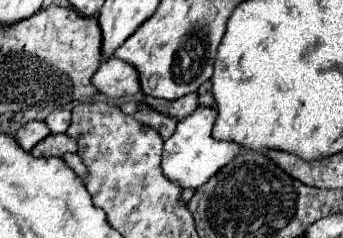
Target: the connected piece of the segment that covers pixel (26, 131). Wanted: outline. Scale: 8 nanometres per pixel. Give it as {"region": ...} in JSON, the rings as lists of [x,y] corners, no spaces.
{"region":[[[32,120],[32,122],[26,122],[24,126],[20,126],[20,130],[16,132],[16,140],[18,144],[30,152],[40,140],[44,140],[48,136],[48,126],[46,122],[38,122],[38,120]]]}

